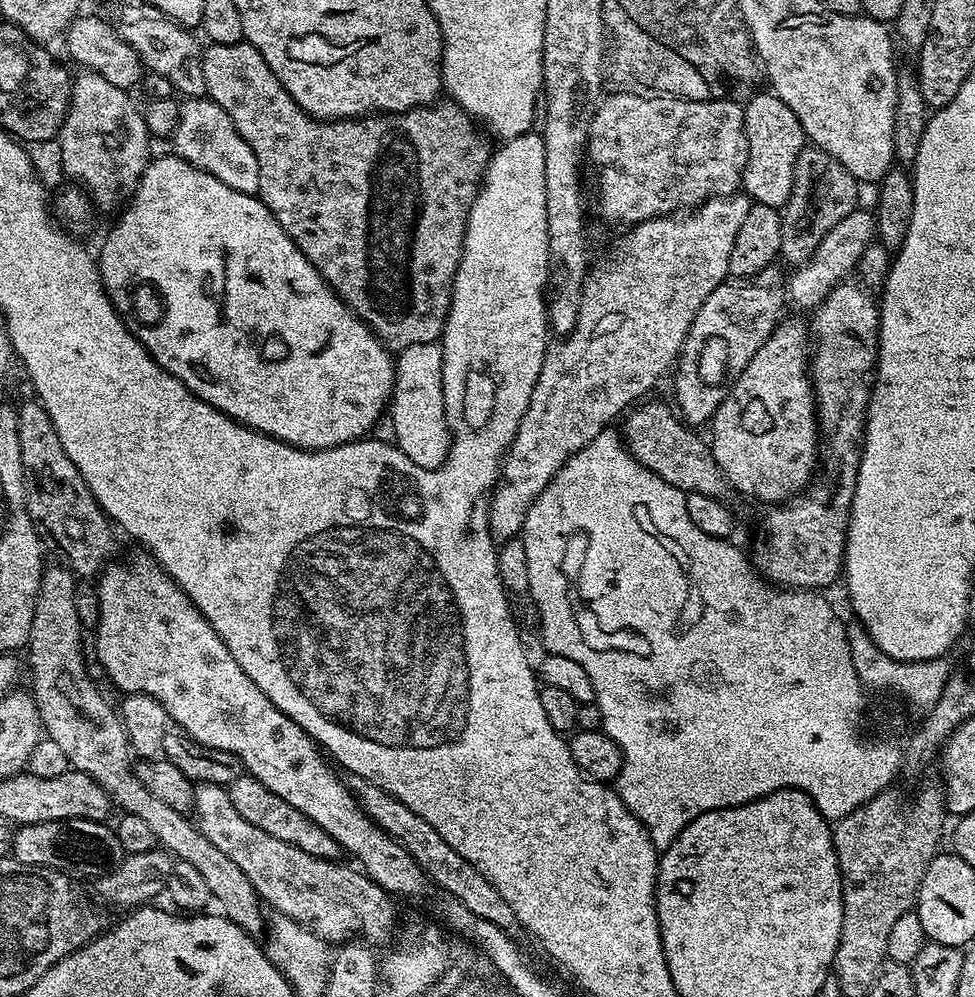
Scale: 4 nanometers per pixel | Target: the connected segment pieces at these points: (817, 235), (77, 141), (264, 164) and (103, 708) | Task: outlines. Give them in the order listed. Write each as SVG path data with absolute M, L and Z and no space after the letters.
M805 146L794 170L792 193L782 209L780 256L788 259L792 266L806 263L814 250L818 250L818 242L822 242L822 238L826 238L826 234L846 218L846 214L857 211L857 194L857 180L846 166L842 166L842 162L838 162L838 158L818 147Z
M91 70L79 73L72 82L68 114L60 127L60 164L69 181L83 188L97 213L123 209L131 201L144 171L148 169L148 127L143 111L125 89L106 82Z
M247 42L209 43L203 49L203 54L202 74L206 77L207 99L222 106L222 110L230 114L234 130L238 130L246 146L254 150L254 158L258 158L259 198L268 207L270 214L274 214L284 233L294 241L298 250L302 250L302 254L306 254L306 258L319 270L326 283L336 291L336 295L342 297L352 313L364 321L365 326L375 334L377 340L384 343L389 352L398 354L403 348L419 344L435 345L444 335L444 324L448 320L448 311L452 305L452 279L456 276L462 258L468 215L490 159L488 144L484 141L483 134L476 129L477 121L453 102L437 102L395 114L369 114L350 120L318 120L303 112L294 102L294 98L290 98L290 94L280 85L270 66L266 66L266 58L258 54L254 45Z
M48 566L44 569L42 586L38 590L38 602L34 606L34 622L30 626L26 645L26 653L28 652L26 668L27 671L28 668L32 671L30 691L32 697L36 699L36 705L40 711L40 723L47 739L58 742L58 747L66 753L69 765L75 771L85 772L91 780L98 782L98 786L102 786L102 790L108 795L109 801L115 807L117 804L121 808L119 810L121 813L138 814L138 818L144 819L150 825L150 830L163 851L171 854L176 860L190 862L190 866L196 867L202 873L202 879L206 881L206 886L210 886L212 900L224 907L221 908L223 915L235 922L243 932L263 933L266 928L266 920L260 917L262 901L254 890L250 878L246 878L246 874L242 874L241 868L230 858L226 858L226 854L222 854L222 850L218 850L218 846L214 846L214 842L210 842L210 838L201 834L199 828L185 813L166 806L166 802L162 802L162 798L154 795L151 787L145 781L144 784L140 781L143 779L134 767L134 756L128 746L124 723L121 722L114 704L111 704L100 693L99 686L92 681L92 676L88 673L87 666L84 665L84 640L80 637L82 629L78 622L78 614L74 610L74 590L78 583L77 577L67 567L59 567Z

